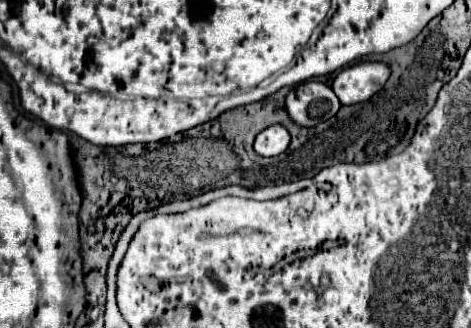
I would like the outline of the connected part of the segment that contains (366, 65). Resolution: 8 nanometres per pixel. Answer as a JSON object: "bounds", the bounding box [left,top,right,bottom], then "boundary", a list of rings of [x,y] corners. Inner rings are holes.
{"bounds":[331,60,391,104],"boundary":[[[365,60],[341,70],[331,88],[341,104],[357,104],[377,94],[385,86],[389,74],[391,68],[387,64]]]}

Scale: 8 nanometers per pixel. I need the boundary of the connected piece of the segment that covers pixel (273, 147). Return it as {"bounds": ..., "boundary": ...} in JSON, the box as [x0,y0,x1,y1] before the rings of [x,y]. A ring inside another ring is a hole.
{"bounds":[255,124,291,156],"boundary":[[[273,124],[273,126],[269,126],[257,134],[255,152],[259,156],[277,156],[277,154],[285,152],[289,142],[291,142],[289,130],[281,124]]]}

